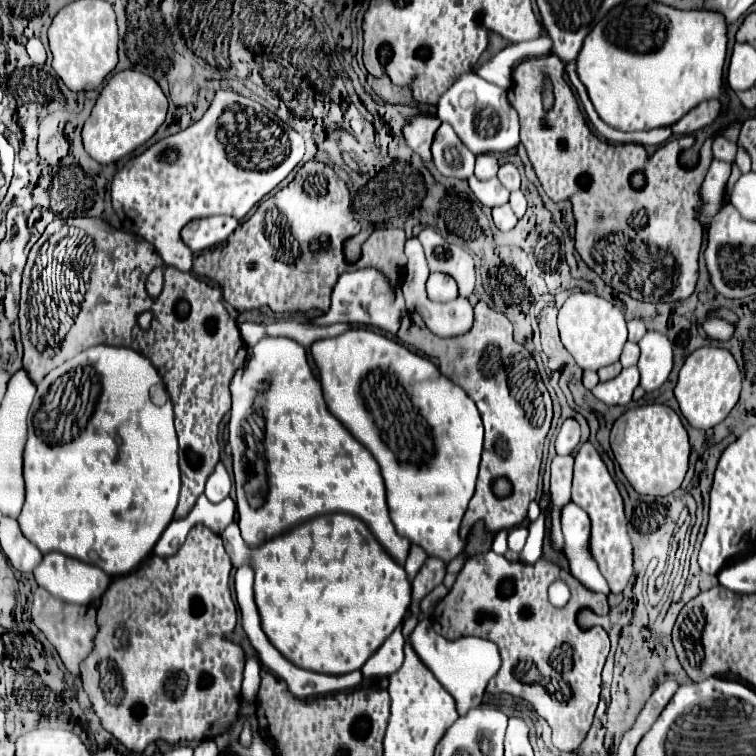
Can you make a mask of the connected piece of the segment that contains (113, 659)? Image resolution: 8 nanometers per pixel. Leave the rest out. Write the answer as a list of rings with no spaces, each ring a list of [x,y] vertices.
[[[196,524],[190,530],[182,548],[174,556],[170,556],[170,558],[160,558],[154,554],[148,556],[130,574],[112,578],[108,590],[104,592],[100,608],[98,608],[98,632],[94,636],[94,650],[80,664],[80,676],[84,682],[84,690],[90,696],[92,708],[98,714],[98,718],[102,720],[102,726],[114,738],[118,738],[128,750],[144,752],[144,748],[156,740],[166,740],[168,744],[178,744],[178,742],[188,742],[188,740],[208,740],[208,738],[214,738],[216,734],[224,732],[236,720],[238,708],[240,708],[240,684],[242,684],[242,670],[244,670],[244,652],[238,644],[234,644],[228,638],[236,628],[236,606],[232,602],[230,584],[228,584],[230,570],[232,570],[232,564],[230,564],[230,558],[222,546],[222,538],[218,534],[214,534],[210,528],[206,528],[204,524]]]

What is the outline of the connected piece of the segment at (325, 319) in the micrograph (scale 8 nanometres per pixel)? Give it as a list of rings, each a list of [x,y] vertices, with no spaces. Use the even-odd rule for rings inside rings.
[[[364,268],[356,272],[346,272],[338,278],[334,292],[332,292],[332,306],[330,310],[316,318],[314,324],[336,324],[336,322],[346,322],[346,324],[366,324],[366,326],[376,326],[384,332],[396,334],[400,328],[400,316],[404,310],[404,298],[400,294],[400,304],[398,304],[398,290],[394,292],[386,276],[378,272],[376,268]],[[394,308],[396,308],[396,320],[394,320]]]

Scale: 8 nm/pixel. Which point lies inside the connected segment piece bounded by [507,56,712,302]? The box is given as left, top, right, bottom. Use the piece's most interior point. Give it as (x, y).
(645, 243)

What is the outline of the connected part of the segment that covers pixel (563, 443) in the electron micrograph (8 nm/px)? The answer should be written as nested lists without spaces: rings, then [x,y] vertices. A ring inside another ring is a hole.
[[[568,418],[564,420],[558,436],[556,436],[556,454],[558,456],[570,456],[580,440],[580,426],[576,420]]]

